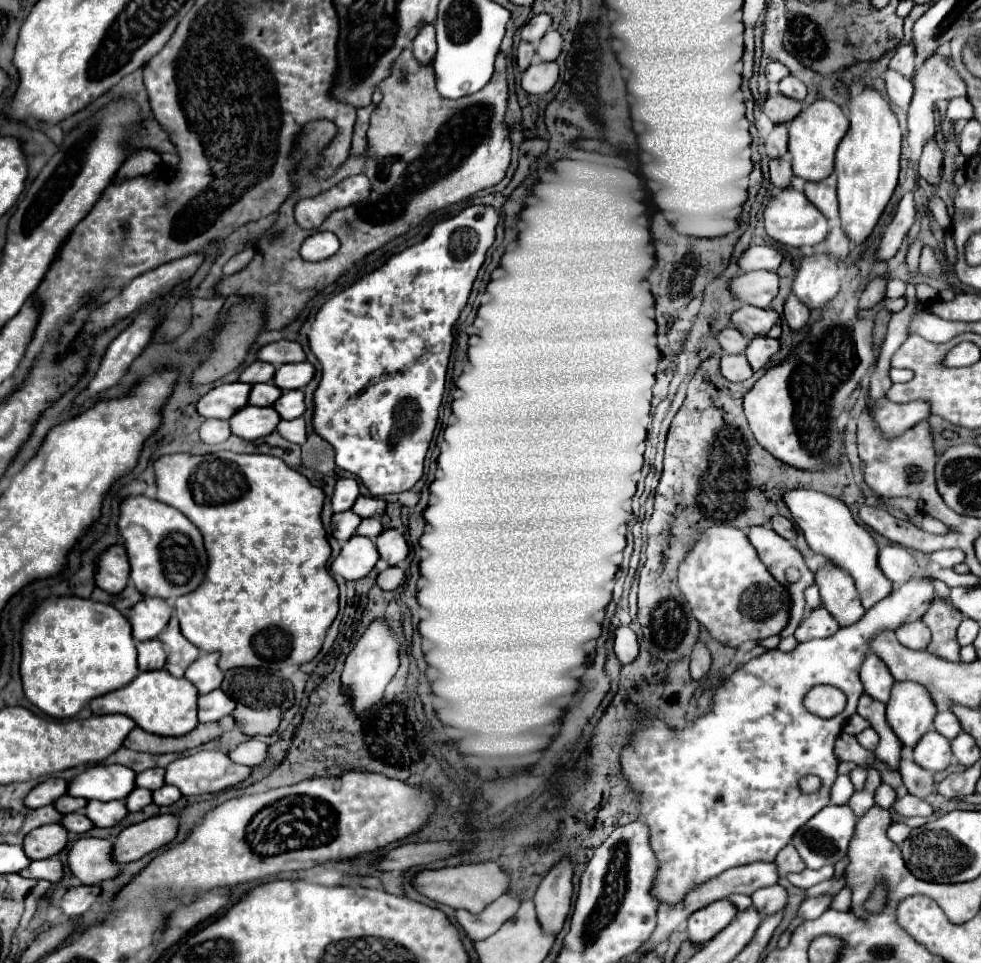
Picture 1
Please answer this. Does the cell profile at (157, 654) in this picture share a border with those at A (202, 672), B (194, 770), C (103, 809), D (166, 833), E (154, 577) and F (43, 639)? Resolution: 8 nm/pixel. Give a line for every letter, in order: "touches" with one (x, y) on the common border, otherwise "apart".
A: apart
B: apart
C: apart
D: apart
E: apart
F: touches (136, 656)

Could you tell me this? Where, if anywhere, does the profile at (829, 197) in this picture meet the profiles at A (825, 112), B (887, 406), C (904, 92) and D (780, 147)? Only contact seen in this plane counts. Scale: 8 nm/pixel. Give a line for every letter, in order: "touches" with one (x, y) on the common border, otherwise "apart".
A: touches (822, 179)
B: apart
C: apart
D: apart

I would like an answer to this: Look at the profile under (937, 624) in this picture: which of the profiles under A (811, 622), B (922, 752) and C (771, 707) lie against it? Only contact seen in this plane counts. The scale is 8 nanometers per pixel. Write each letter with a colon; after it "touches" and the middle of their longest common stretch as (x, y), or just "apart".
A: apart
B: apart
C: touches (927, 608)

